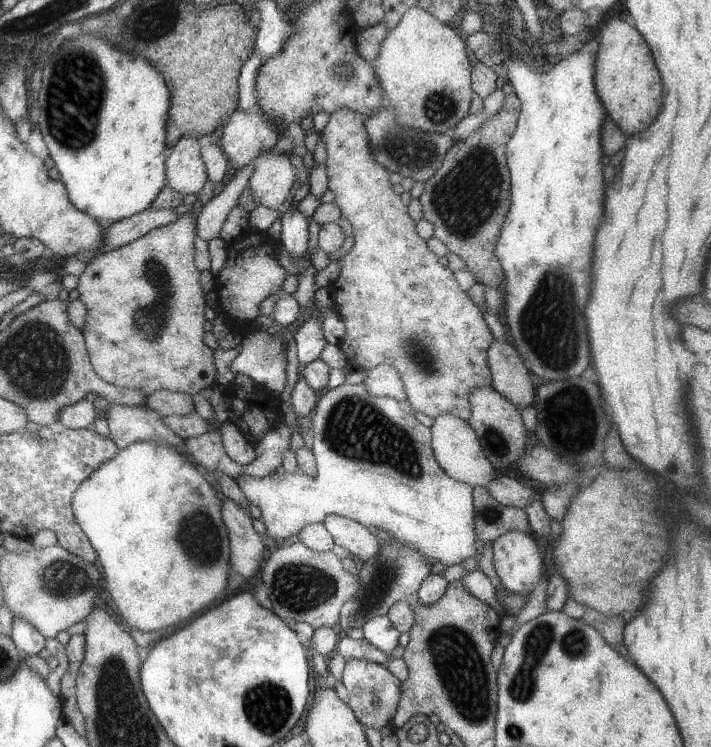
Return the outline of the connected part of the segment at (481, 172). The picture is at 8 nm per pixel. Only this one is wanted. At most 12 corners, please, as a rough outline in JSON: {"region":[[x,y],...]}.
{"region":[[521,102],[452,143],[418,197],[433,238],[477,283],[509,208],[505,144]]}

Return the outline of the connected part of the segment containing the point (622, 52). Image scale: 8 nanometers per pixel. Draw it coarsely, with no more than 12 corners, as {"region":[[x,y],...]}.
{"region":[[625,16],[597,28],[595,94],[621,132],[643,130],[661,84]]}

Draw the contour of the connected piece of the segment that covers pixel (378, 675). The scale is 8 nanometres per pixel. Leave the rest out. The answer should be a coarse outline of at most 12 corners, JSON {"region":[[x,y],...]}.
{"region":[[346,660],[340,681],[364,727],[391,725],[400,680],[386,666]]}

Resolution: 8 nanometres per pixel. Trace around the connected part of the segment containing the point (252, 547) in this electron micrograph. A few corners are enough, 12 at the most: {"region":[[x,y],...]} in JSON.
{"region":[[221,503],[229,566],[245,581],[266,552],[249,511]]}

